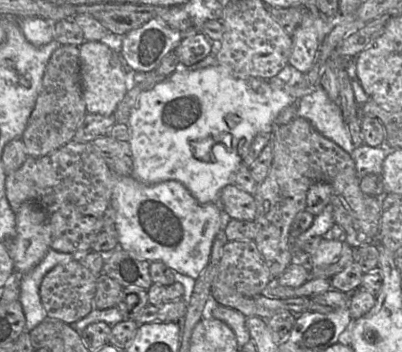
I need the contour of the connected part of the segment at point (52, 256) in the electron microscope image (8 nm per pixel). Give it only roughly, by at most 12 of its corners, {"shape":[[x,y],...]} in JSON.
{"shape":[[48,250],[21,275],[19,302],[29,332],[47,318],[40,297],[44,276],[73,255]]}

